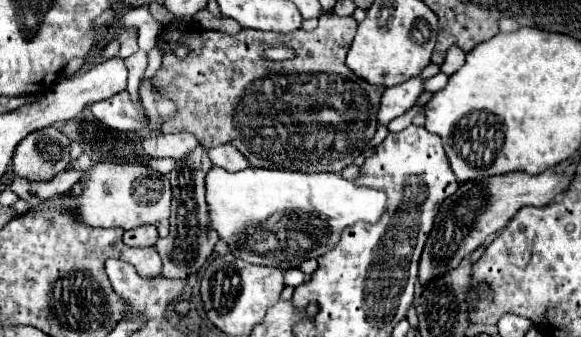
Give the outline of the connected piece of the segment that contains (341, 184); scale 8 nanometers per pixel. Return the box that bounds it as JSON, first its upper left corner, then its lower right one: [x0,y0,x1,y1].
[205,166,387,270]

